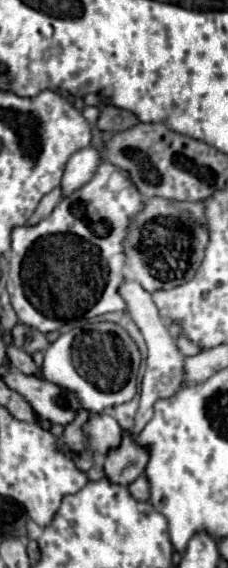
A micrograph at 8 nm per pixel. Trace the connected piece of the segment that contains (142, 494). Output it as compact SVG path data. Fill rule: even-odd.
M141 475L139 479L135 479L135 481L129 485L129 491L131 491L131 495L133 495L135 499L139 499L139 501L149 501L149 497L151 497L151 485L147 483L147 477L145 477L145 475Z

